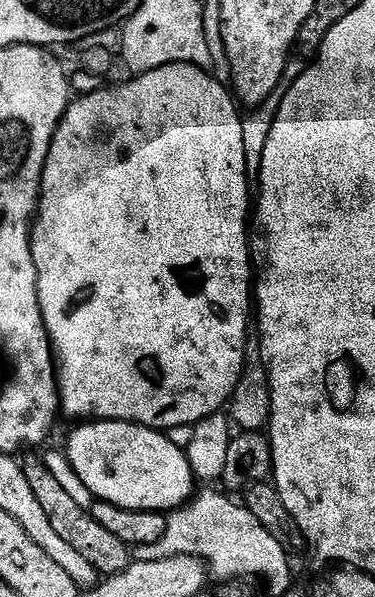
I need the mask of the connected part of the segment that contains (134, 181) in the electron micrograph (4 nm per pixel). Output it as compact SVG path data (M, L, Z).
M163 66L163 67L162 67L162 68L158 68L158 69L157 69L157 70L151 70L151 71L150 71L150 72L146 72L146 73L145 73L145 74L142 74L142 75L139 75L139 76L136 76L136 77L133 77L133 78L132 78L132 79L131 79L131 80L128 80L128 81L132 81L132 82L124 82L124 83L122 83L122 84L121 84L121 86L112 86L112 87L110 87L110 88L109 88L109 86L108 86L108 87L107 87L107 88L103 88L103 89L101 89L101 90L98 90L98 91L95 91L95 92L93 92L93 93L92 93L92 94L85 94L85 95L83 95L83 96L80 96L80 97L77 97L77 98L76 98L76 99L75 99L75 100L72 100L72 101L69 101L69 104L68 104L68 111L66 111L66 112L65 112L65 114L64 114L64 115L63 115L63 116L62 116L62 120L61 120L61 121L60 121L60 122L59 122L59 124L58 124L58 125L56 125L56 131L55 131L55 132L54 132L54 136L53 136L53 137L52 137L52 143L51 143L51 144L50 144L50 152L49 152L49 153L48 153L48 155L47 155L47 156L46 156L46 164L45 164L45 165L44 165L44 171L43 171L43 172L42 172L42 184L41 184L41 185L40 185L40 204L39 204L39 206L37 206L37 207L36 207L36 217L35 217L35 219L34 219L34 221L33 221L33 224L32 224L32 233L31 233L31 235L30 235L30 237L31 237L31 240L32 240L32 259L33 259L33 260L34 260L34 268L35 268L35 269L36 269L36 283L37 283L37 284L38 284L38 300L39 300L39 301L40 301L40 315L41 315L41 316L42 316L42 320L43 320L43 321L44 321L44 328L45 328L45 330L46 330L46 332L47 332L47 333L48 333L48 340L49 340L49 343L50 343L50 350L51 350L51 353L52 353L52 354L53 354L53 355L54 355L54 362L55 362L55 365L56 365L56 366L57 366L57 367L58 367L58 406L59 406L59 409L60 409L60 410L61 410L61 411L63 411L63 413L64 413L64 410L65 410L65 412L66 412L66 413L68 413L68 414L69 414L69 416L70 416L70 417L72 417L72 418L80 418L80 419L76 419L76 420L111 420L111 421L114 421L114 422L135 422L135 423L136 423L136 425L137 425L137 426L149 426L149 427L150 427L150 428L151 428L151 429L152 429L152 430L158 430L158 431L161 431L161 432L173 432L173 431L172 431L172 430L176 430L176 429L178 429L178 428L179 428L179 426L188 426L188 427L187 427L187 428L192 428L192 427L195 427L195 425L196 425L196 423L198 423L198 422L201 422L201 421L202 421L202 420L206 420L206 419L207 419L207 418L209 418L209 416L211 416L211 414L219 414L219 413L221 413L221 411L223 411L223 410L224 410L224 409L225 409L225 407L227 407L227 405L228 405L228 403L229 403L229 402L231 402L231 401L232 401L232 393L233 393L233 392L234 392L234 388L235 388L235 387L236 387L236 385L237 385L237 384L238 384L238 380L239 380L239 379L240 379L240 377L241 377L241 376L242 376L242 368L243 368L243 367L244 367L244 356L245 356L245 354L247 354L247 352L248 352L248 347L249 347L249 345L250 345L250 339L248 339L248 322L249 322L249 326L250 326L250 319L251 319L251 318L252 318L252 317L253 317L253 314L254 314L254 282L253 282L253 278L254 278L254 258L253 258L253 255L251 255L251 256L250 256L250 255L248 255L248 222L249 222L249 226L250 226L250 198L249 198L249 202L248 202L248 181L250 181L250 175L249 175L249 173L248 173L248 169L247 169L247 168L246 168L246 148L245 148L245 147L244 147L244 118L243 118L243 117L242 117L242 114L239 114L239 112L238 112L238 111L236 111L236 109L238 109L238 103L237 103L237 101L236 101L236 99L235 99L235 97L233 97L233 95L232 95L232 94L231 94L231 93L230 93L230 90L229 90L229 87L228 87L228 86L227 86L227 85L225 85L225 83L224 83L224 82L223 82L223 81L221 81L221 79L219 79L219 78L217 78L217 77L215 77L215 76L213 76L213 75L212 75L212 74L211 74L211 73L209 73L209 71L206 71L206 70L199 70L199 69L198 69L198 68L197 68L197 67L196 67L196 66Z

